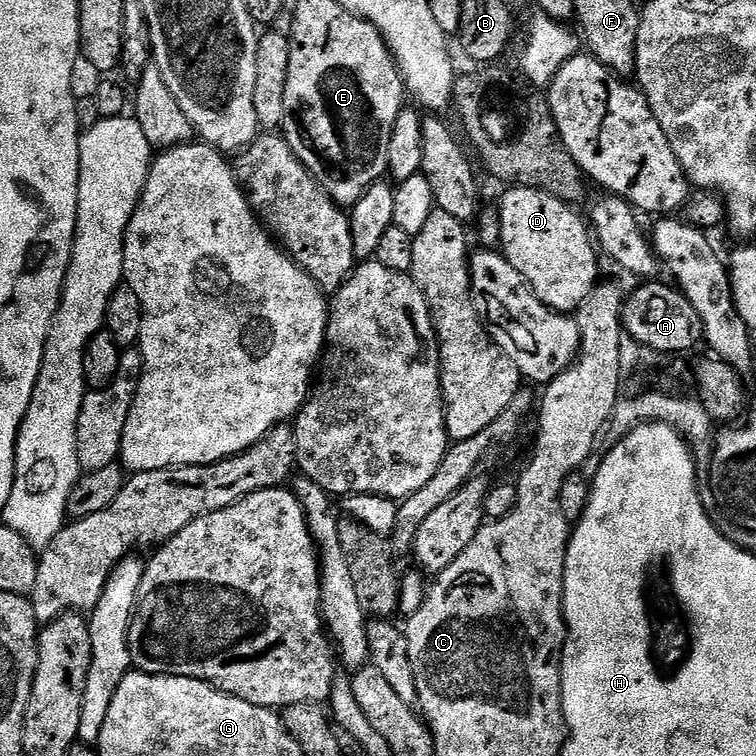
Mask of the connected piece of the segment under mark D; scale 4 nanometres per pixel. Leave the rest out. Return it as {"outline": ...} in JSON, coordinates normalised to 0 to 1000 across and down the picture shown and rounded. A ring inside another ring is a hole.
{"outline":[[[673,247],[672,254],[661,265],[661,280],[659,292],[661,295],[660,327],[664,337],[690,362],[694,373],[704,380],[704,386],[717,398],[724,407],[731,413],[747,415],[761,414],[763,407],[775,399],[775,389],[787,381],[791,374],[794,354],[788,351],[791,328],[780,311],[779,298],[762,282],[758,271],[722,257],[717,251],[705,249]]]}

